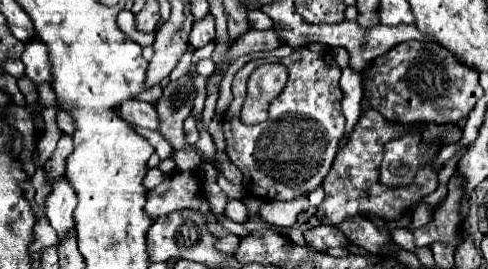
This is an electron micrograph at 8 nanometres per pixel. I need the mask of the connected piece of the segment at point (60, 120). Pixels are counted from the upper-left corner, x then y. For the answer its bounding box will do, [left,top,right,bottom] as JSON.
[56,110,76,135]

